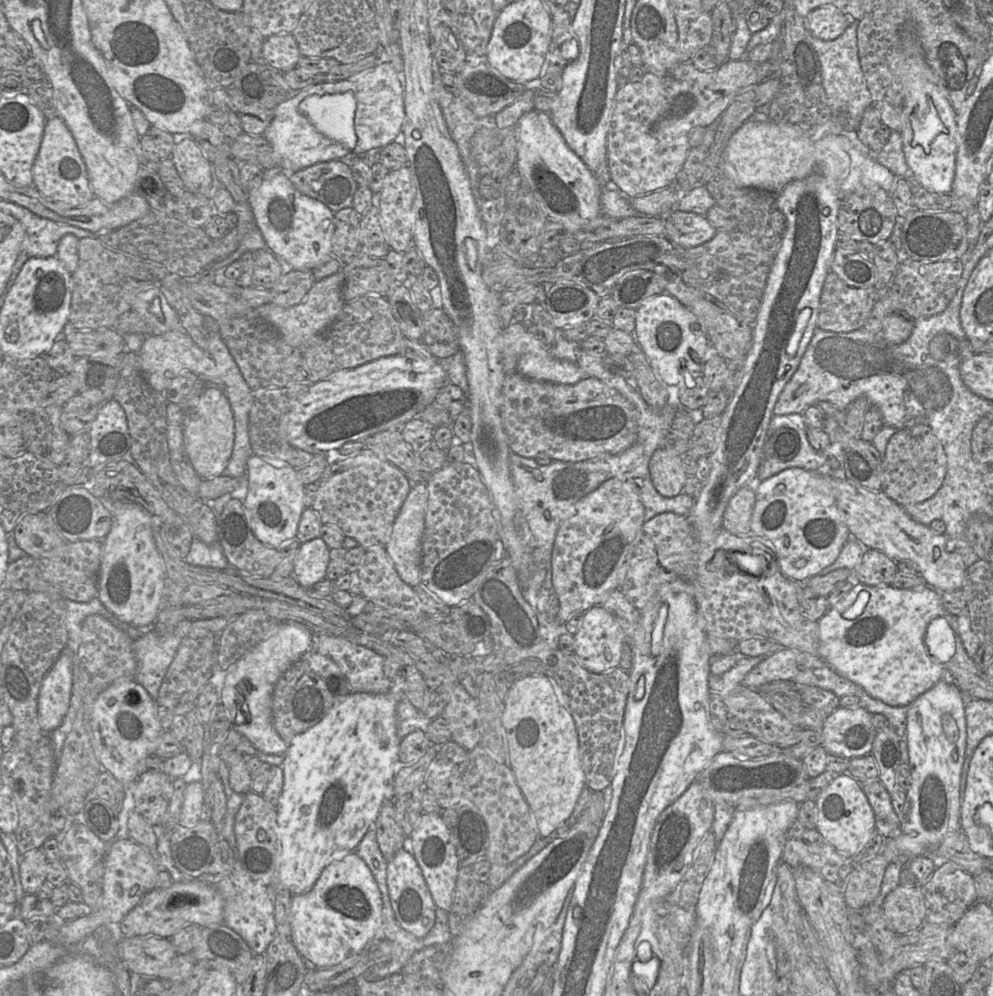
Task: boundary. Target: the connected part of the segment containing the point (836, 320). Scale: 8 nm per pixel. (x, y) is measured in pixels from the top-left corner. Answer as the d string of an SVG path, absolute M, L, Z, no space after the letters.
M829 271L821 291L817 327L826 331L851 332L863 328L874 303L877 289L847 285Z

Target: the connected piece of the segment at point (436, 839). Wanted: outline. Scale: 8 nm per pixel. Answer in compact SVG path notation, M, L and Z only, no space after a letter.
M423 814L411 834L413 855L424 877L436 907L449 911L460 868L454 836L441 818L441 814Z

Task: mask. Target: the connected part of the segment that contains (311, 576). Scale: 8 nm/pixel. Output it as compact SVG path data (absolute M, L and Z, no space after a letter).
M321 537L301 543L294 560L293 576L303 588L324 580L330 558L330 548Z

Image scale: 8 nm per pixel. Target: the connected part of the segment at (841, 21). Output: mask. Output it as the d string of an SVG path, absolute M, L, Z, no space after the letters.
M828 4L816 8L807 16L807 29L816 38L831 41L841 36L852 21L856 20Z

